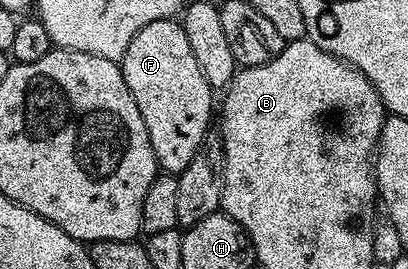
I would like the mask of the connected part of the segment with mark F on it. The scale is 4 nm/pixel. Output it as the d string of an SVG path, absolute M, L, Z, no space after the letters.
M177 19L149 22L132 42L128 42L120 67L140 110L140 118L144 118L159 169L166 174L182 172L211 129L212 89L204 74L200 74L200 66L196 66L196 57L192 54L192 46L188 46L181 23Z

